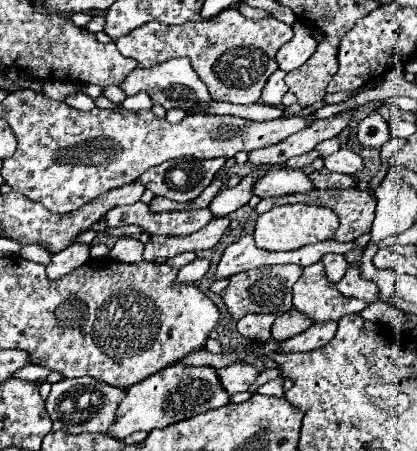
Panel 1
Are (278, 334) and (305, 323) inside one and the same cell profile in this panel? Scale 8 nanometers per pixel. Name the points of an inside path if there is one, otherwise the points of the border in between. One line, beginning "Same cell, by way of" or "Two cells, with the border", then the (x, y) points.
Same cell, by way of (291, 329)

